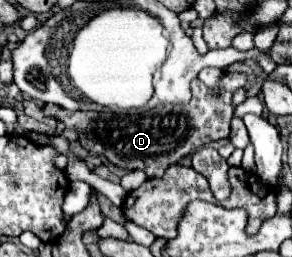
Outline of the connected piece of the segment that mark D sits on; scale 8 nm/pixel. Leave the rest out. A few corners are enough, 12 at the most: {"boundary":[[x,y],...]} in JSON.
{"boundary":[[193,80],[183,106],[43,114],[93,154],[147,176],[231,134],[233,94]]}

